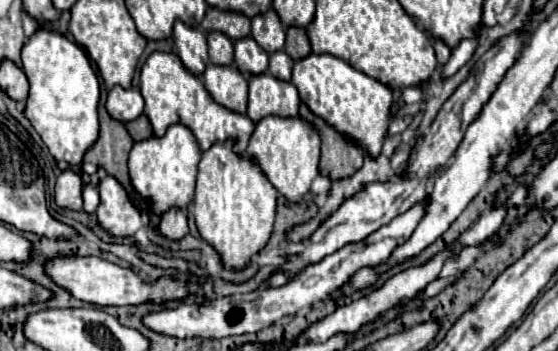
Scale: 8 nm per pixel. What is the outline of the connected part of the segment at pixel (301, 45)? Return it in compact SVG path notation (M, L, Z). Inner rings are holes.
M287 27L287 41L285 51L297 61L301 57L307 57L311 53L311 45L307 39L307 33L303 27Z

